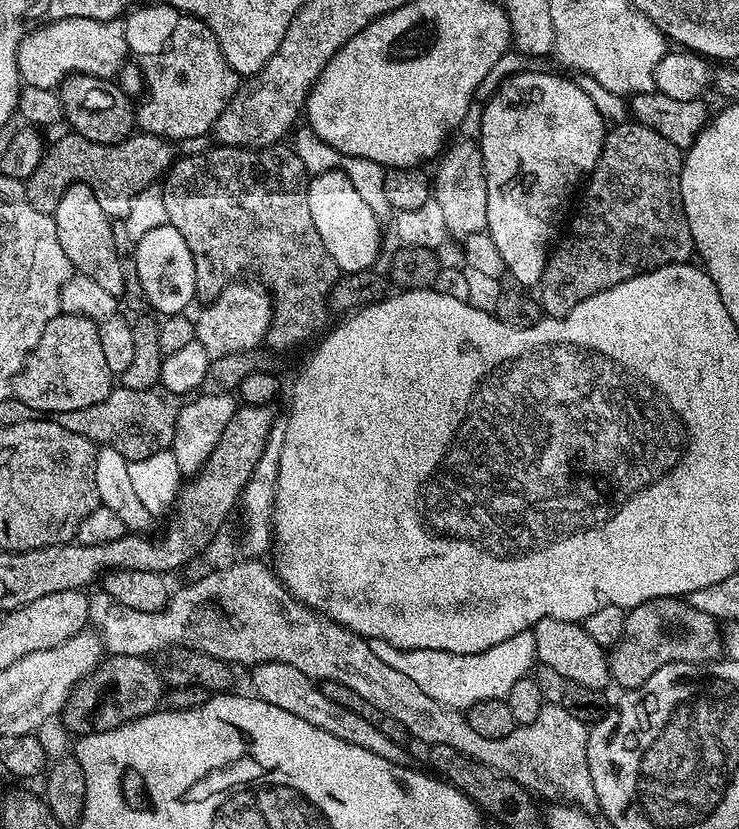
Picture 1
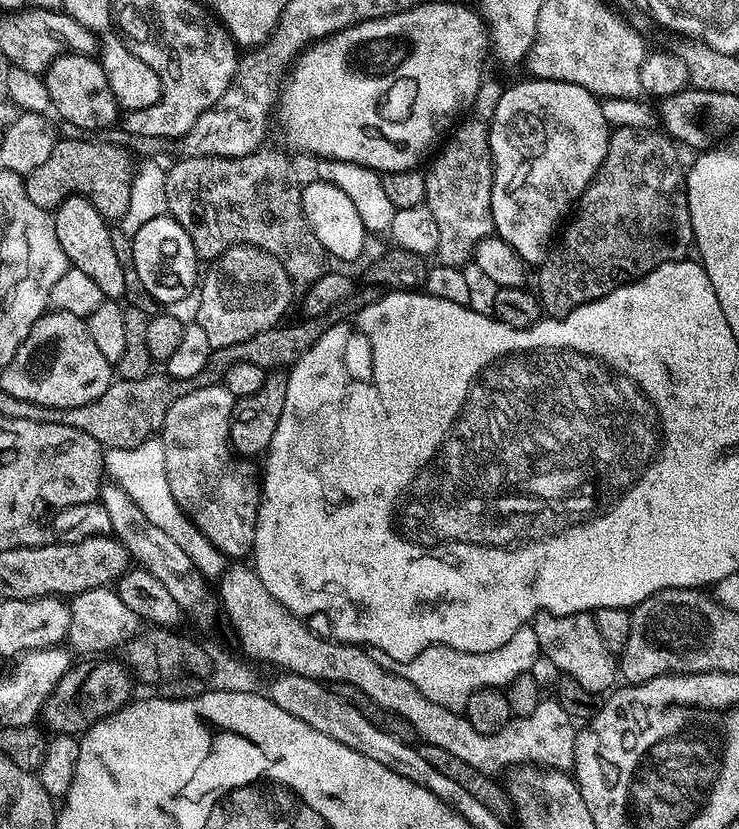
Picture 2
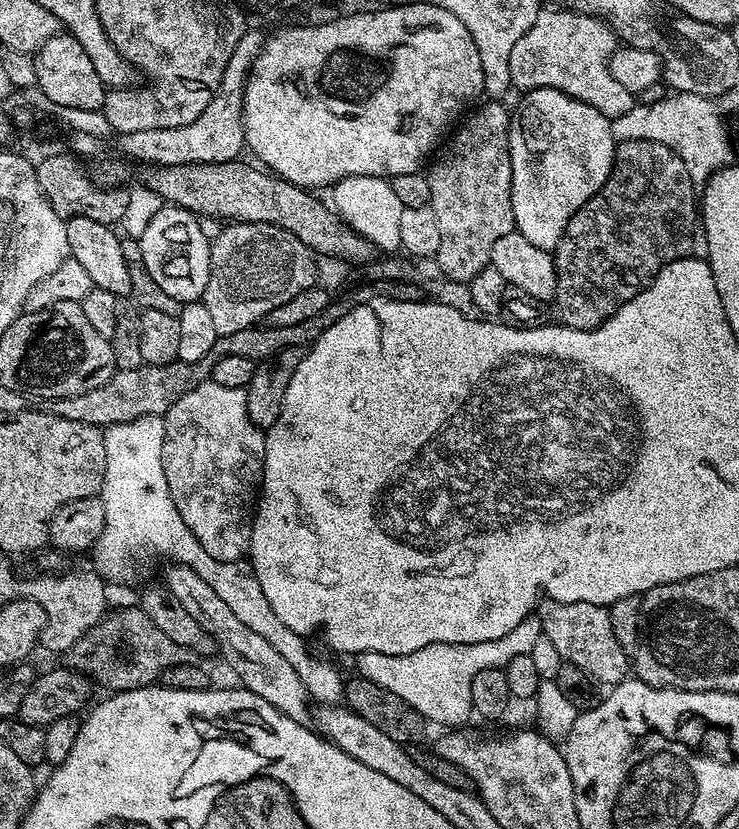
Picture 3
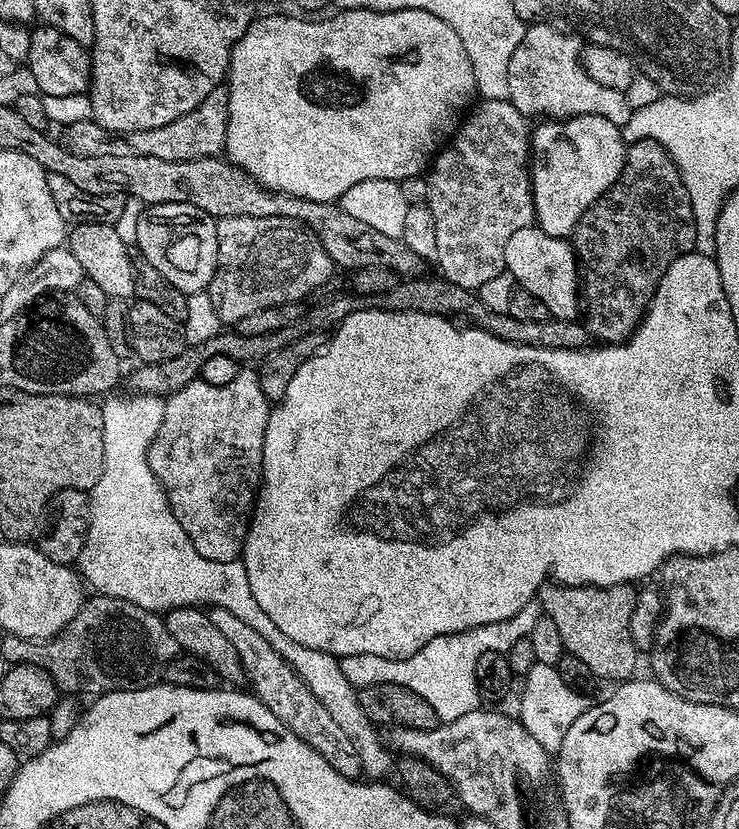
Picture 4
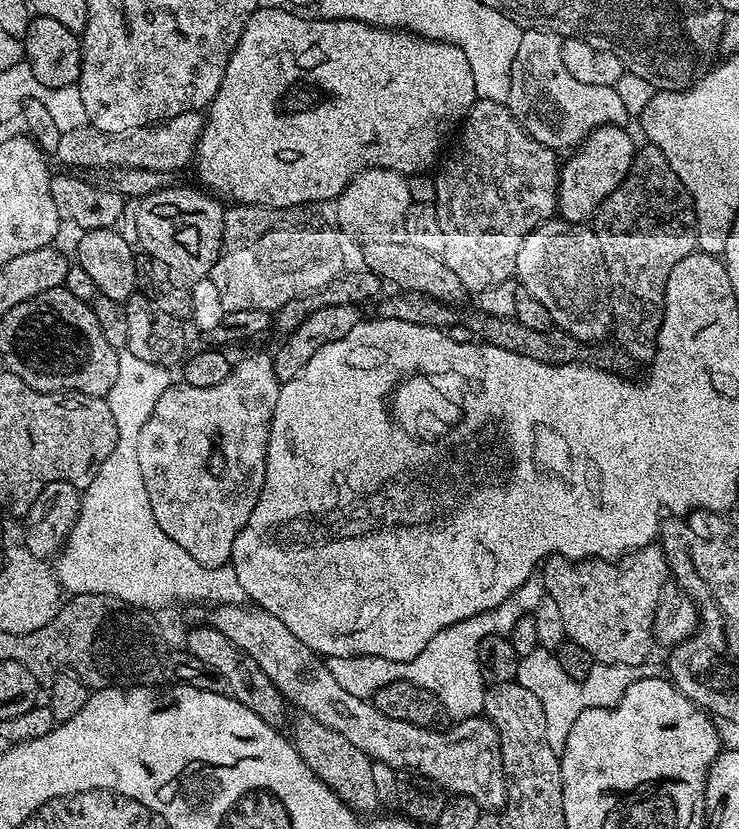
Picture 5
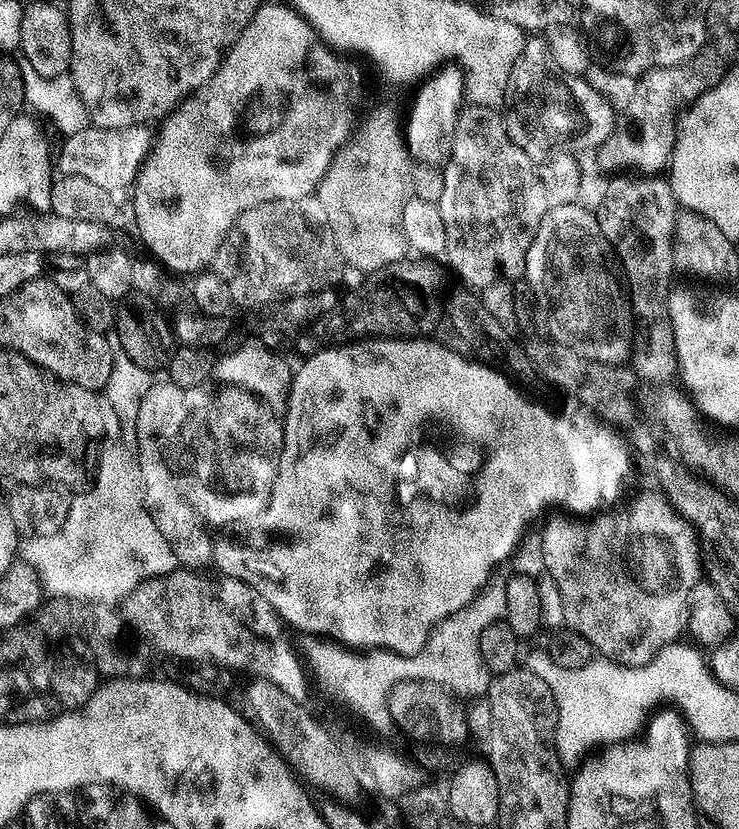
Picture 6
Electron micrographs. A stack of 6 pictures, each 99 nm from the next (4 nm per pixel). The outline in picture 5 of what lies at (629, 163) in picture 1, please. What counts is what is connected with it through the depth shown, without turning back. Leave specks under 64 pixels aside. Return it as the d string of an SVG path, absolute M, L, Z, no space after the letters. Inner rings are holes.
M645 143L637 147L636 156L624 181L598 206L590 227L602 246L602 258L604 265L608 267L612 306L611 335L620 351L630 358L638 362L651 361L656 354L656 335L660 333L664 321L664 299L670 270L674 270L674 266L678 266L682 258L698 248L696 209L692 206L692 195L688 193L678 174L674 174L670 162L666 162L666 154L662 154L662 150L655 148L653 144Z

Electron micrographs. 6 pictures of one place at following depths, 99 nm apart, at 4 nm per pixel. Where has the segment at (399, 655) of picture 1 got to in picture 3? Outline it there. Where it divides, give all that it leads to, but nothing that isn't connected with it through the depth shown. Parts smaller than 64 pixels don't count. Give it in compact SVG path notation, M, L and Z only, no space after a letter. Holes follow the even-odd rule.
M533 614L527 616L522 622L518 622L518 626L514 626L514 630L510 630L510 634L490 642L431 644L414 654L402 654L401 656L362 652L355 657L355 671L363 680L374 682L374 686L382 686L382 690L390 690L394 694L398 694L404 702L414 706L414 710L418 710L418 714L422 714L425 721L432 723L433 720L436 724L448 724L444 726L464 726L467 725L464 723L467 722L468 716L471 717L473 715L470 682L474 682L474 674L479 674L481 670L490 670L491 668L504 669L512 658L518 655L532 654L534 642L538 642L538 638L542 635L544 635L542 622L539 615Z

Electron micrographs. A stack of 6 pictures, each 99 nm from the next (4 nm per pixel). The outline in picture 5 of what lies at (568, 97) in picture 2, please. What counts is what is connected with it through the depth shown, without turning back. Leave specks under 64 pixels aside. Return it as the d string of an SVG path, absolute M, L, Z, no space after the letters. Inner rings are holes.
M603 124L600 128L595 128L569 155L573 156L565 164L563 161L559 165L556 182L559 219L569 220L571 224L591 221L600 203L624 181L638 147L628 130L619 124Z

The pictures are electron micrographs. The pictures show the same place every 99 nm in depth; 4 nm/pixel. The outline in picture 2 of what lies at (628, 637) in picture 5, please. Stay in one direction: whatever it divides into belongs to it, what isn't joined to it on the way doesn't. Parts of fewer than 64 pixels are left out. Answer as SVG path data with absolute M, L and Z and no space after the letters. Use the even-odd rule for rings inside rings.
M540 612L536 619L531 621L530 627L534 634L538 634L540 654L550 658L550 662L558 666L560 673L574 678L574 682L579 682L586 690L604 694L617 683L615 682L618 680L617 657L606 646L606 642L602 642L602 634L598 634L593 613L579 612L556 616L552 612Z

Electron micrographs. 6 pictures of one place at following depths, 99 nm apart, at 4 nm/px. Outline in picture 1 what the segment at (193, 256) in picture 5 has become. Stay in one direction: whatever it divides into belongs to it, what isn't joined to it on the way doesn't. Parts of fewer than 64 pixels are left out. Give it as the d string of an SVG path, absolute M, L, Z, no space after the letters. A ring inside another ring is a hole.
M170 223L158 226L158 230L150 230L150 234L142 234L135 246L138 278L149 309L153 313L160 312L161 317L181 315L187 309L184 307L196 300L194 258L190 258L190 246L186 246L182 234L178 234Z

